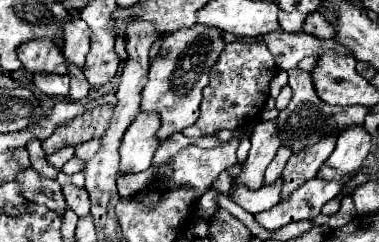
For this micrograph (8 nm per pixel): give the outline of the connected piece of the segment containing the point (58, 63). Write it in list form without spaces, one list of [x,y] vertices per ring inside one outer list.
[[[31,40],[19,46],[19,60],[29,74],[67,74],[67,62],[51,40]]]

